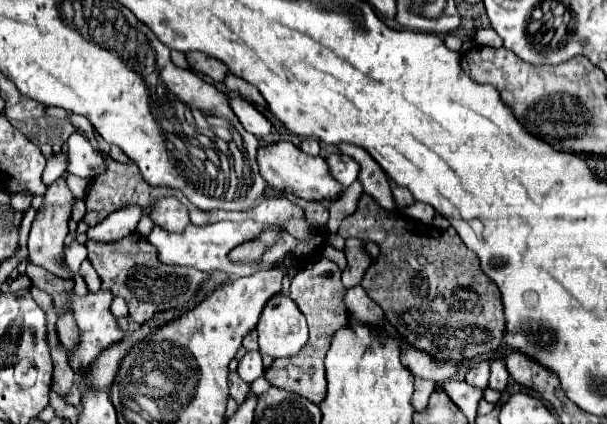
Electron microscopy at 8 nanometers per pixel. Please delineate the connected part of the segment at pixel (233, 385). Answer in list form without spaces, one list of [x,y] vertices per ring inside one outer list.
[[[230,371],[228,385],[230,385],[230,395],[236,399],[236,403],[242,403],[242,399],[246,399],[250,391],[250,385],[238,375],[238,371]]]

